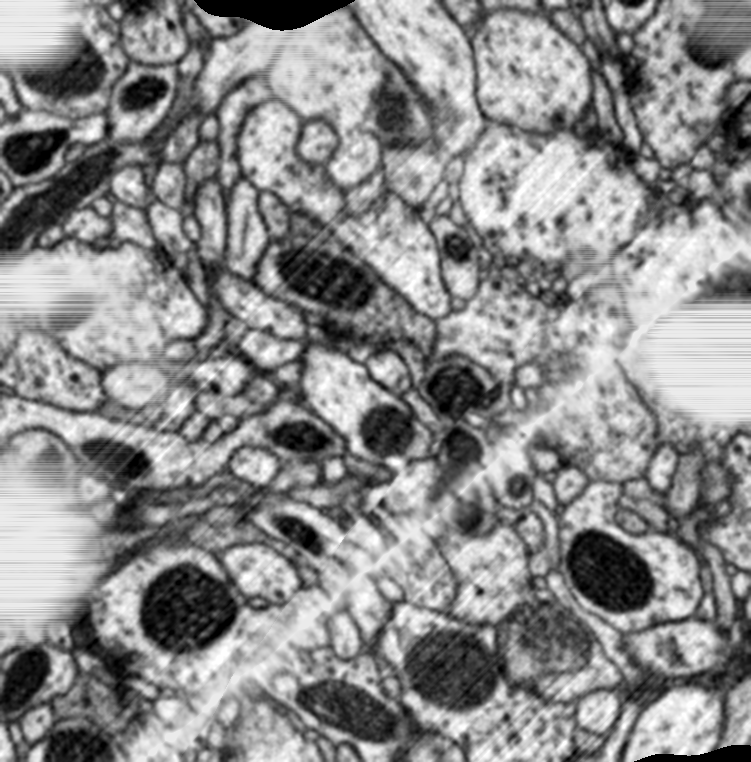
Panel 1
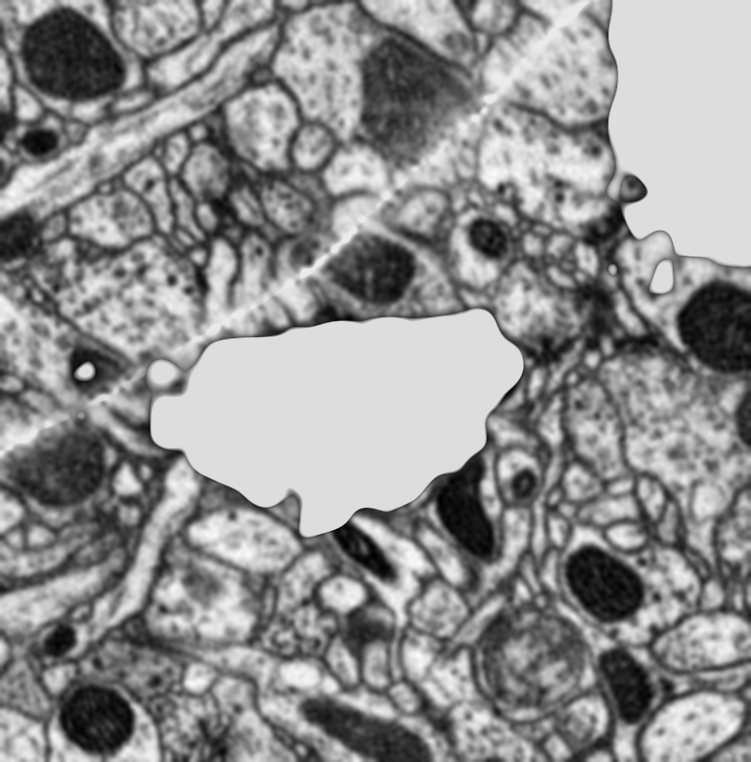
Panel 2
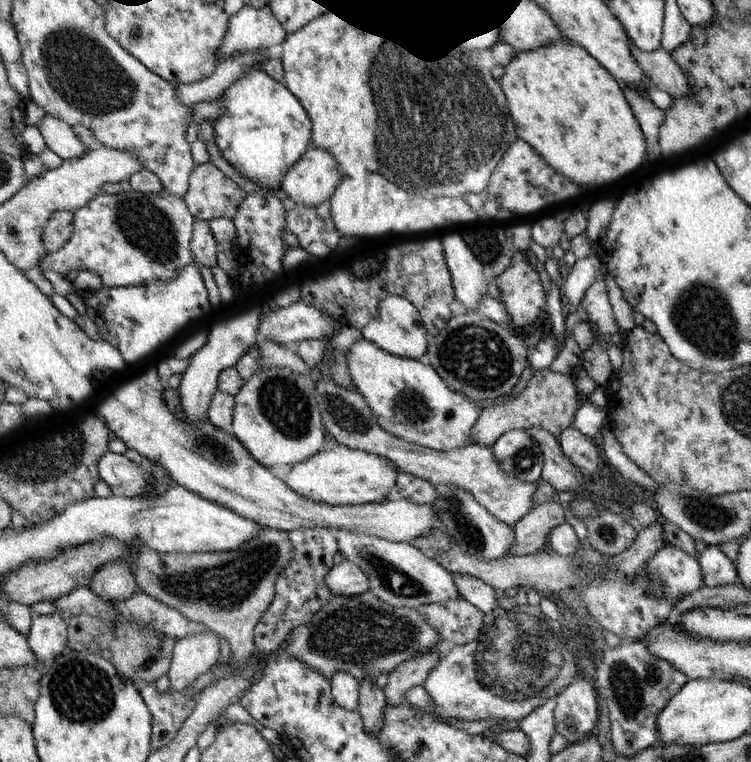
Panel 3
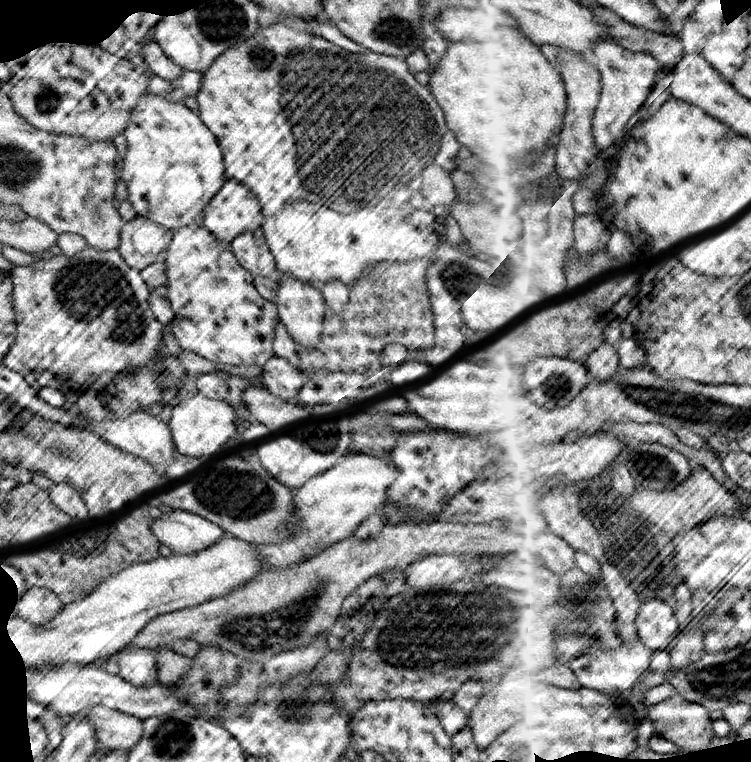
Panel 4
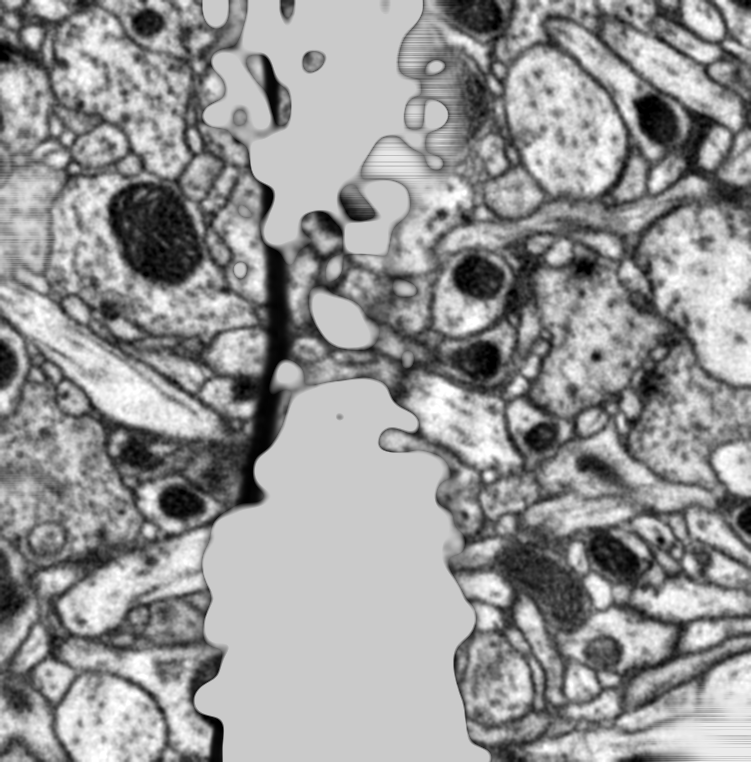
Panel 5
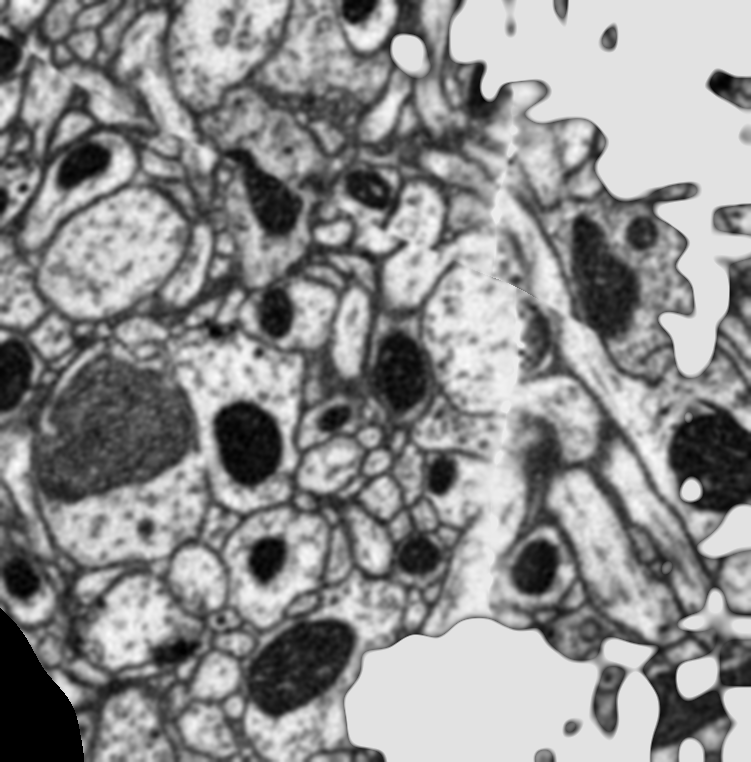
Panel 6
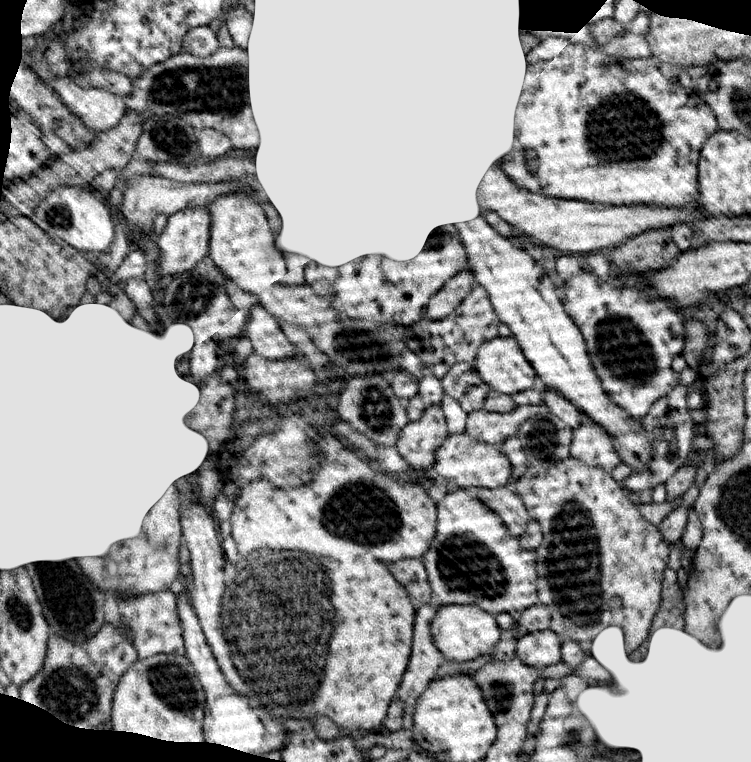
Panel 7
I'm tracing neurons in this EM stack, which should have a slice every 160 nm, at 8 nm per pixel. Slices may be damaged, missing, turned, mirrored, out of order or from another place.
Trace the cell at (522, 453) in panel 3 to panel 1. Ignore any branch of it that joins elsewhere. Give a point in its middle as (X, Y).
(512, 479)

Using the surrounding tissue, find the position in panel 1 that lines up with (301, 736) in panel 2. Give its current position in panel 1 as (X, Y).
(309, 725)

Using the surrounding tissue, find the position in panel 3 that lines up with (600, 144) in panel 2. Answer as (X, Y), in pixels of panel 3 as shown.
(603, 174)

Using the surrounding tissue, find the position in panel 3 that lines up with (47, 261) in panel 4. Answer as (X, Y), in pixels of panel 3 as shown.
(102, 185)

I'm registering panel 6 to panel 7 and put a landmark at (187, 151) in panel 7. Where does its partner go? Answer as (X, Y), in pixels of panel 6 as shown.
(480, 108)

